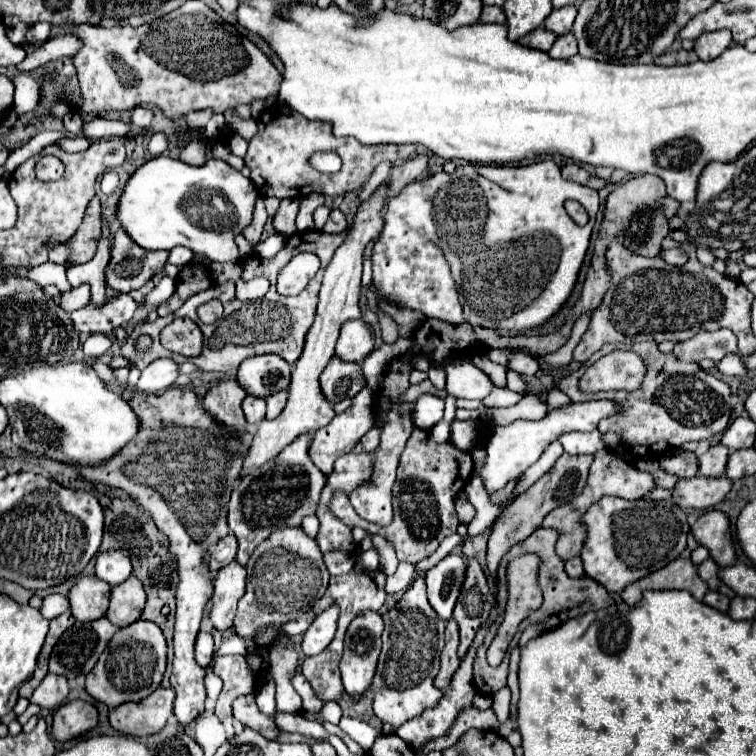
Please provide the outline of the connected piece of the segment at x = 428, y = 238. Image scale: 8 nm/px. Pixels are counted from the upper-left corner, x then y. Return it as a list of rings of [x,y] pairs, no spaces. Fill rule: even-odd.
[[[551,160],[529,166],[469,164],[459,166],[453,174],[433,174],[425,180],[411,182],[399,194],[389,198],[385,228],[375,242],[371,256],[373,286],[393,306],[419,310],[429,318],[441,318],[451,324],[469,322],[473,326],[505,328],[511,332],[545,324],[563,306],[573,290],[577,272],[589,248],[597,210],[597,190],[563,180],[559,166]],[[569,198],[587,208],[587,226],[577,226],[567,216],[563,202]]]

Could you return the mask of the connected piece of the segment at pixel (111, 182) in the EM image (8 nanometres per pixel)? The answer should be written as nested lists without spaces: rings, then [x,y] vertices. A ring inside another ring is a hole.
[[[107,170],[107,172],[103,174],[103,178],[101,178],[101,190],[103,190],[105,194],[111,194],[111,192],[117,188],[117,184],[119,184],[119,176],[117,176],[113,170]]]

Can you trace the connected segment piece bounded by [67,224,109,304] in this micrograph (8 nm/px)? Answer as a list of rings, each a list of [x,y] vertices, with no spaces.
[[[103,224],[103,238],[99,240],[99,250],[91,262],[71,266],[67,270],[67,280],[71,284],[89,284],[91,286],[91,298],[97,304],[103,304],[105,300],[105,266],[109,262],[109,242],[107,242],[109,230]]]

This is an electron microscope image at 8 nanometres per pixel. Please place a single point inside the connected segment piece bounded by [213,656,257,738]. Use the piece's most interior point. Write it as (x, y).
(237, 680)

